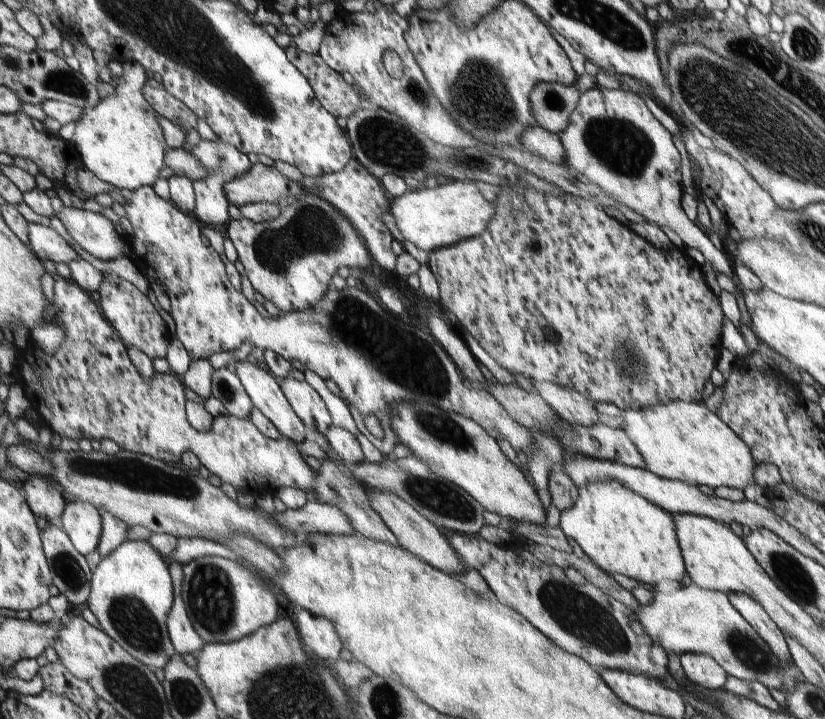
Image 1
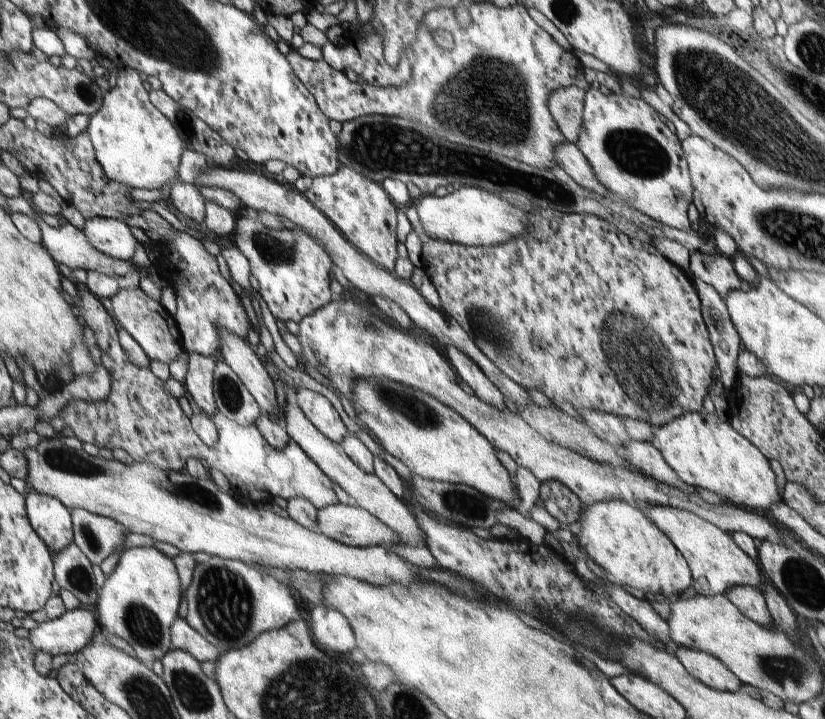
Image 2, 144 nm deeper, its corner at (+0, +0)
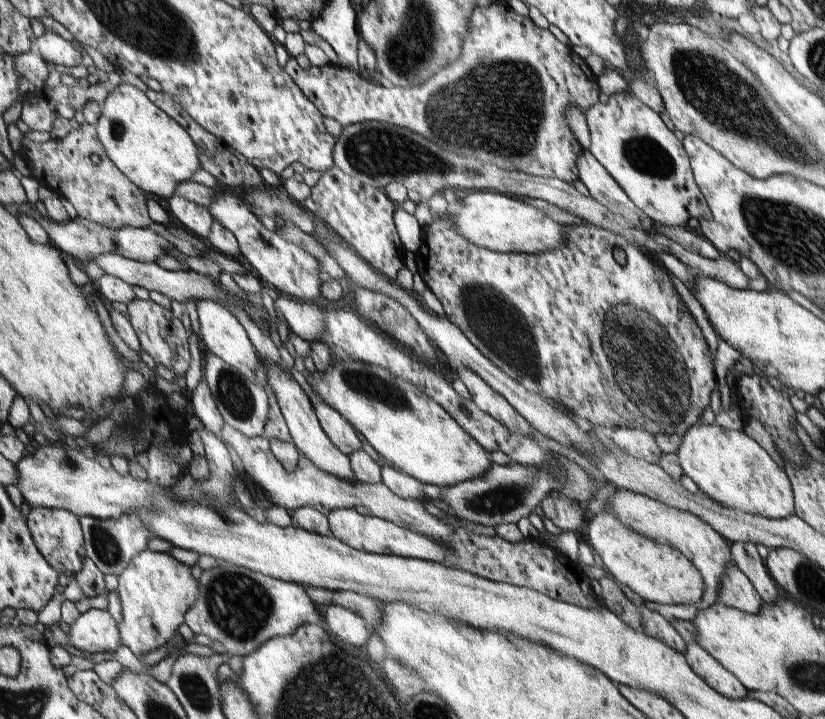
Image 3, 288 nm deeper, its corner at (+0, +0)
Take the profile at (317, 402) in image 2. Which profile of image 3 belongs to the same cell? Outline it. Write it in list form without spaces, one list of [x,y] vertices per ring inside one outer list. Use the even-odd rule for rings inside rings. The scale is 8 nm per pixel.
[[[321,400],[313,402],[313,412],[321,424],[321,428],[325,430],[325,434],[329,436],[329,440],[345,454],[349,456],[353,450],[359,450],[359,438],[355,436],[353,428],[349,426],[349,422],[329,404],[323,404]]]

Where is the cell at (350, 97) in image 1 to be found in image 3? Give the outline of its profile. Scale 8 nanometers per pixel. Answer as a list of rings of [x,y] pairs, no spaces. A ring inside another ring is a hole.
[[[493,2],[483,8],[475,4],[471,22],[473,24],[461,44],[461,56],[443,66],[419,86],[401,88],[391,84],[377,84],[361,78],[361,74],[355,74],[353,70],[335,66],[331,62],[319,68],[311,66],[303,70],[291,56],[285,68],[287,74],[297,82],[301,92],[313,104],[317,104],[321,114],[337,120],[343,128],[361,122],[385,122],[417,132],[441,146],[445,152],[453,152],[455,156],[475,158],[495,164],[497,168],[525,172],[529,176],[559,178],[571,184],[571,180],[577,180],[577,156],[581,154],[581,146],[565,122],[565,112],[569,106],[575,106],[585,114],[587,108],[599,102],[599,88],[595,80],[597,76],[591,74],[583,58],[579,58],[569,46],[561,44],[547,28],[535,26],[529,16],[525,18],[517,14],[507,4]]]

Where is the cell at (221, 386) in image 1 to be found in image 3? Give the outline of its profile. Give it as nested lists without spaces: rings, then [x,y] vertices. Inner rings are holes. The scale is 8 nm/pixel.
[[[215,354],[205,356],[201,372],[203,372],[205,382],[209,384],[211,396],[215,400],[215,406],[217,406],[221,418],[225,420],[225,424],[229,424],[231,428],[239,430],[241,434],[245,434],[249,438],[261,438],[265,434],[265,422],[267,422],[267,412],[269,412],[269,400],[267,400],[263,386],[255,384],[251,378],[245,378],[243,374],[239,374],[235,368],[227,366]]]

